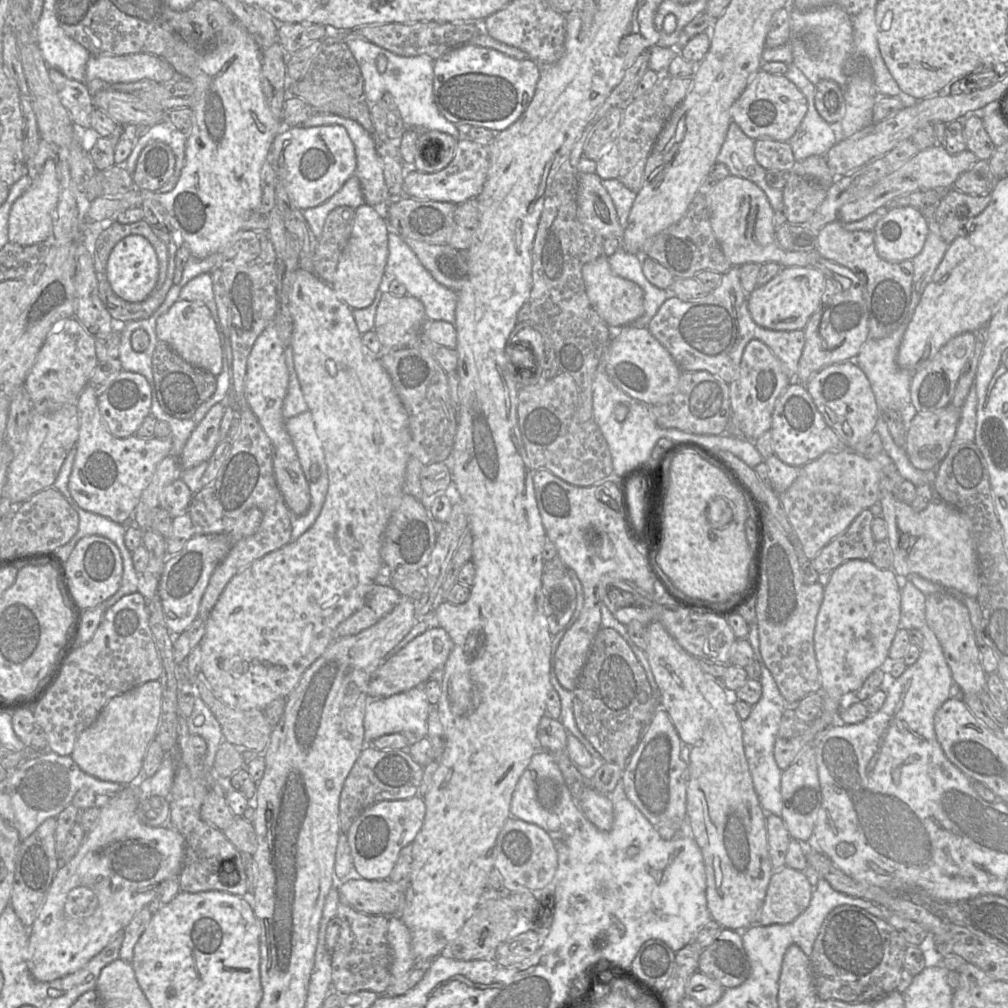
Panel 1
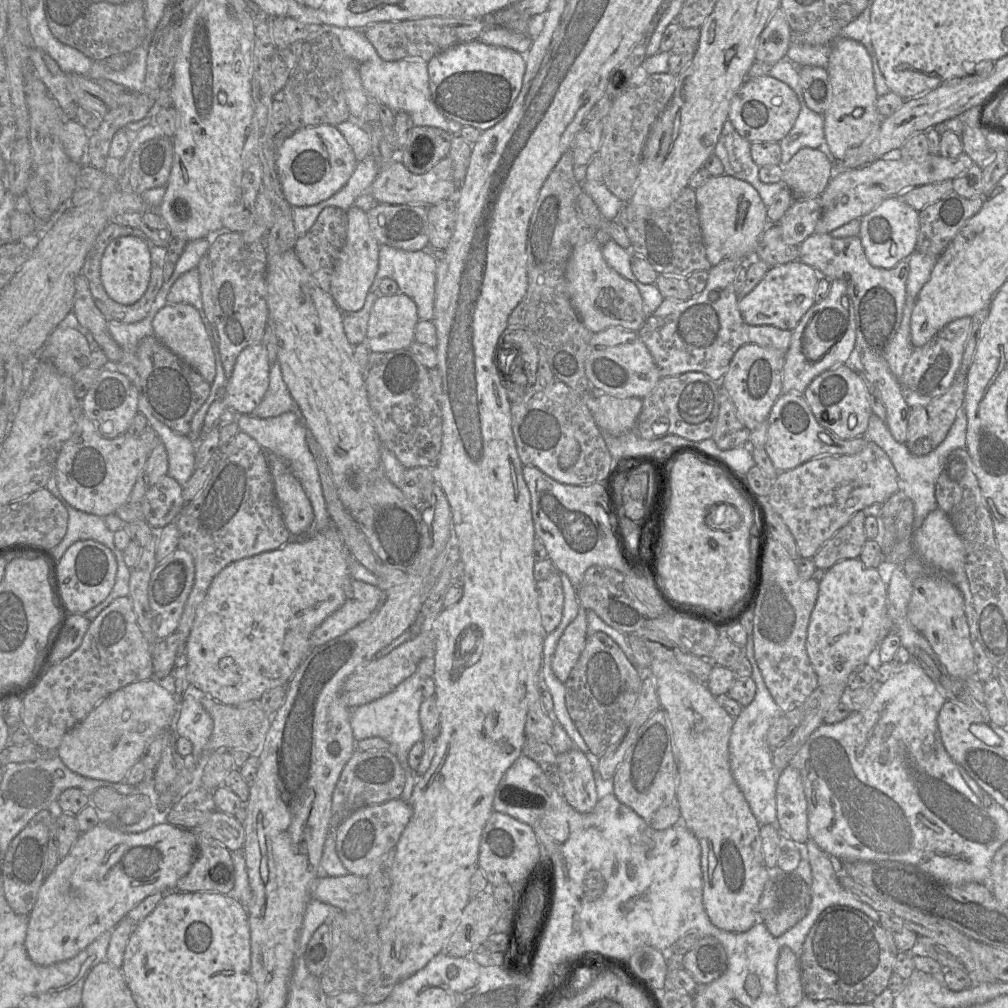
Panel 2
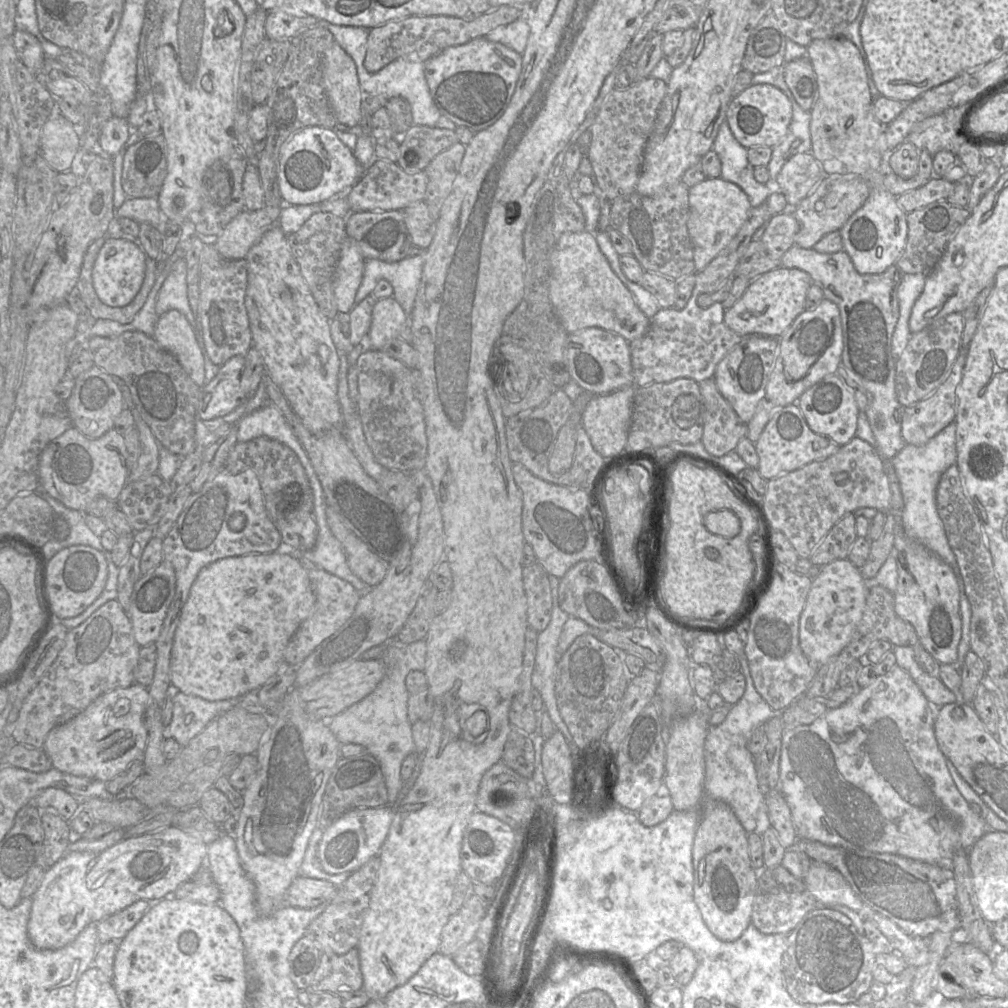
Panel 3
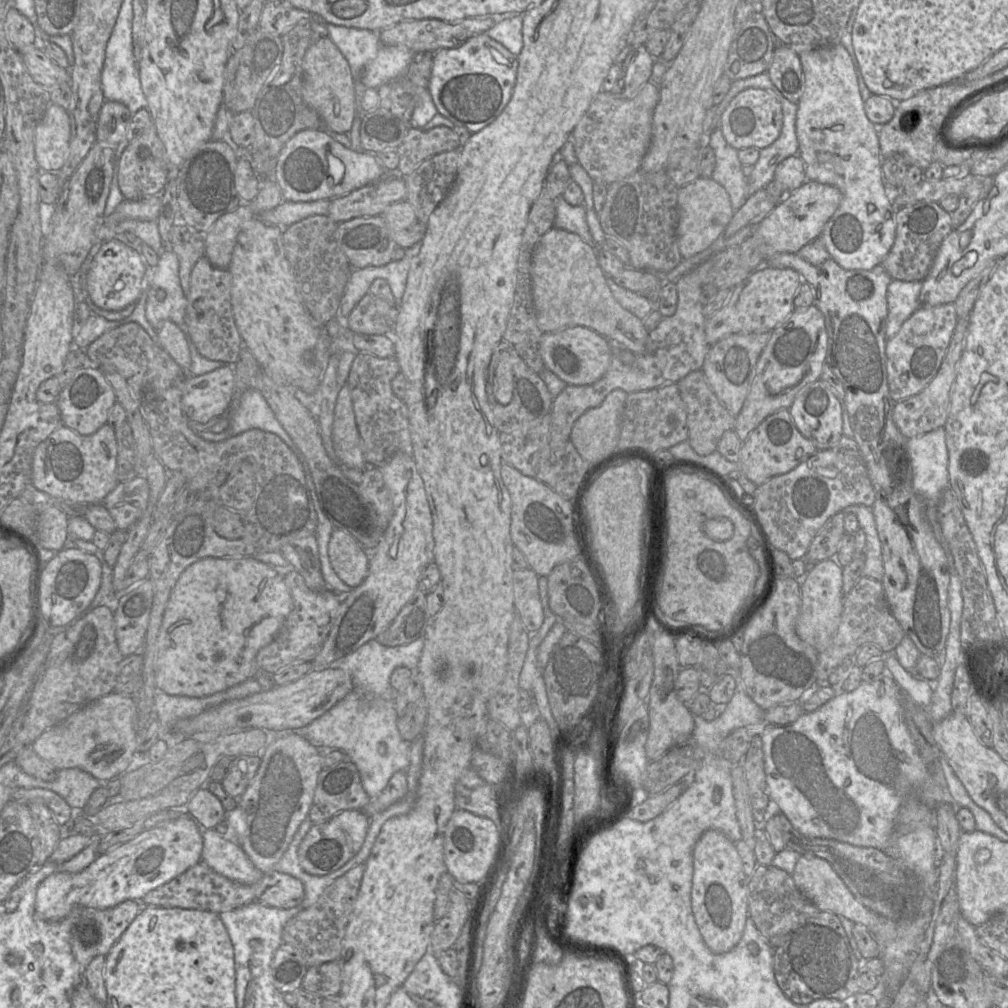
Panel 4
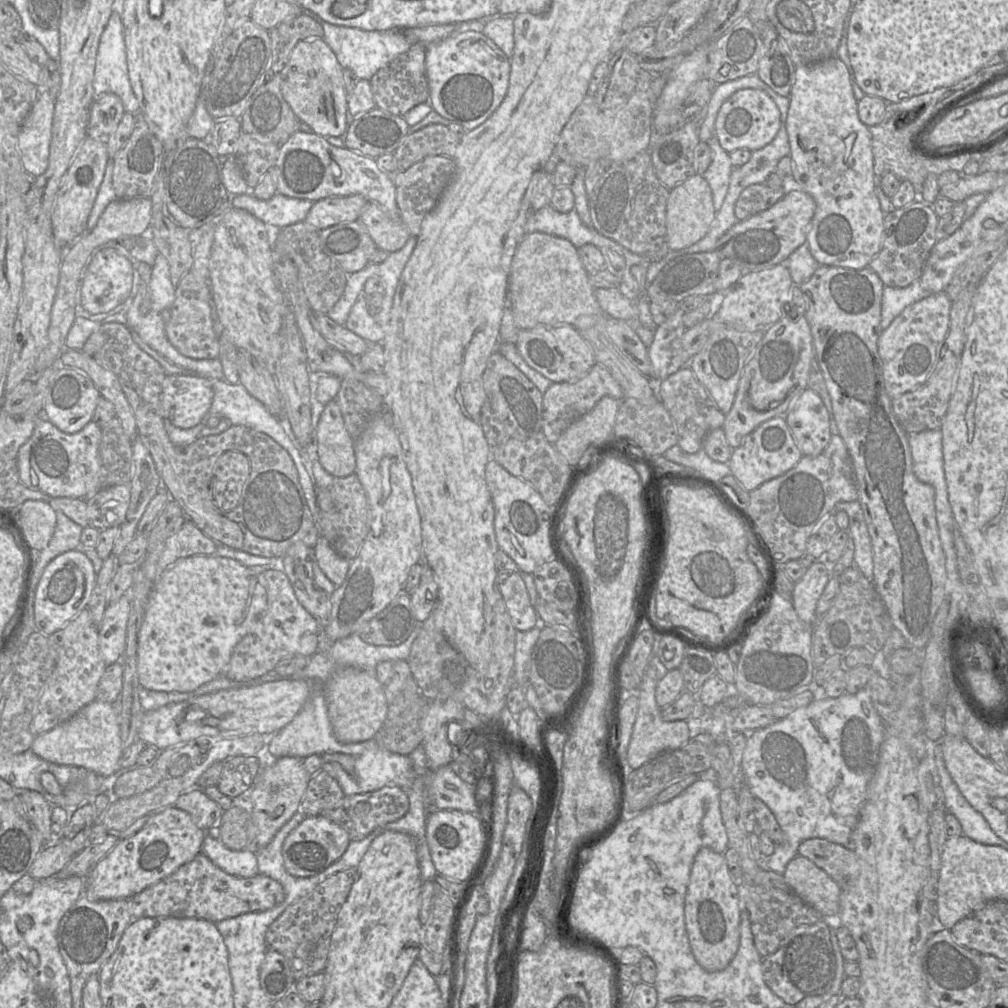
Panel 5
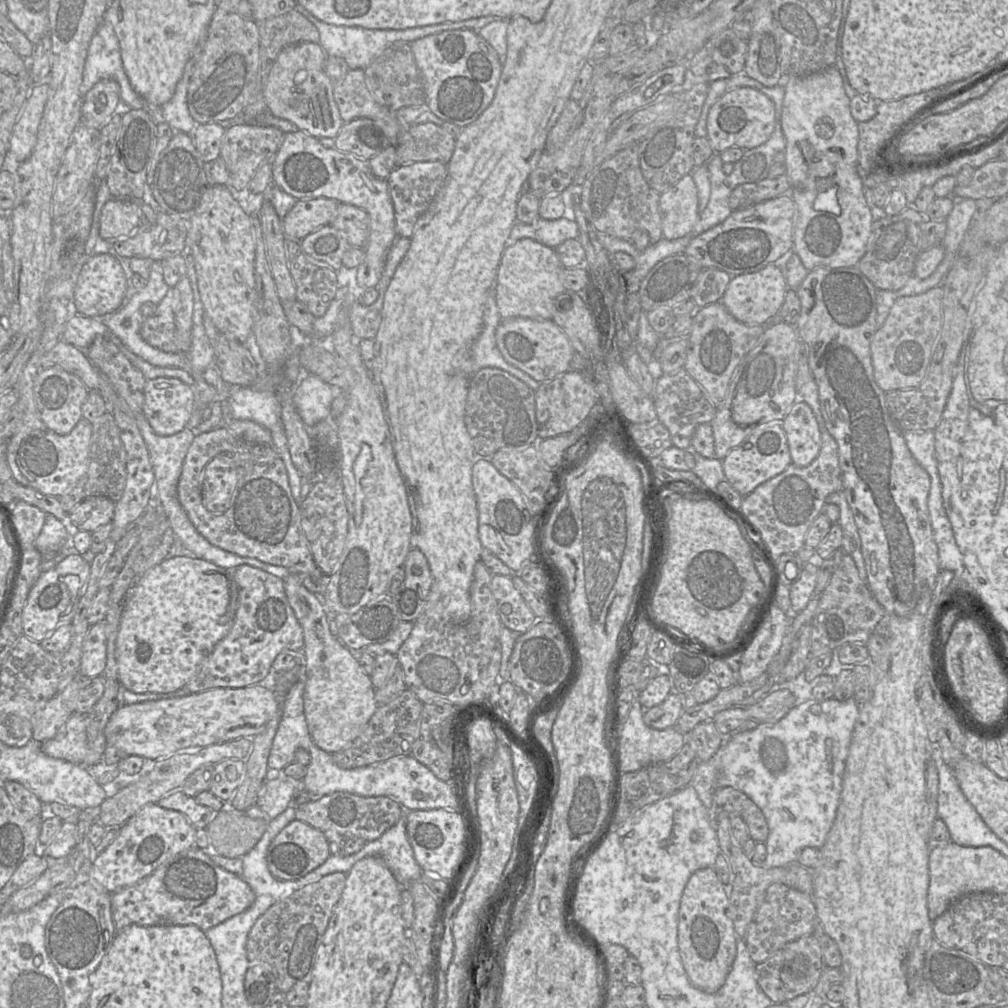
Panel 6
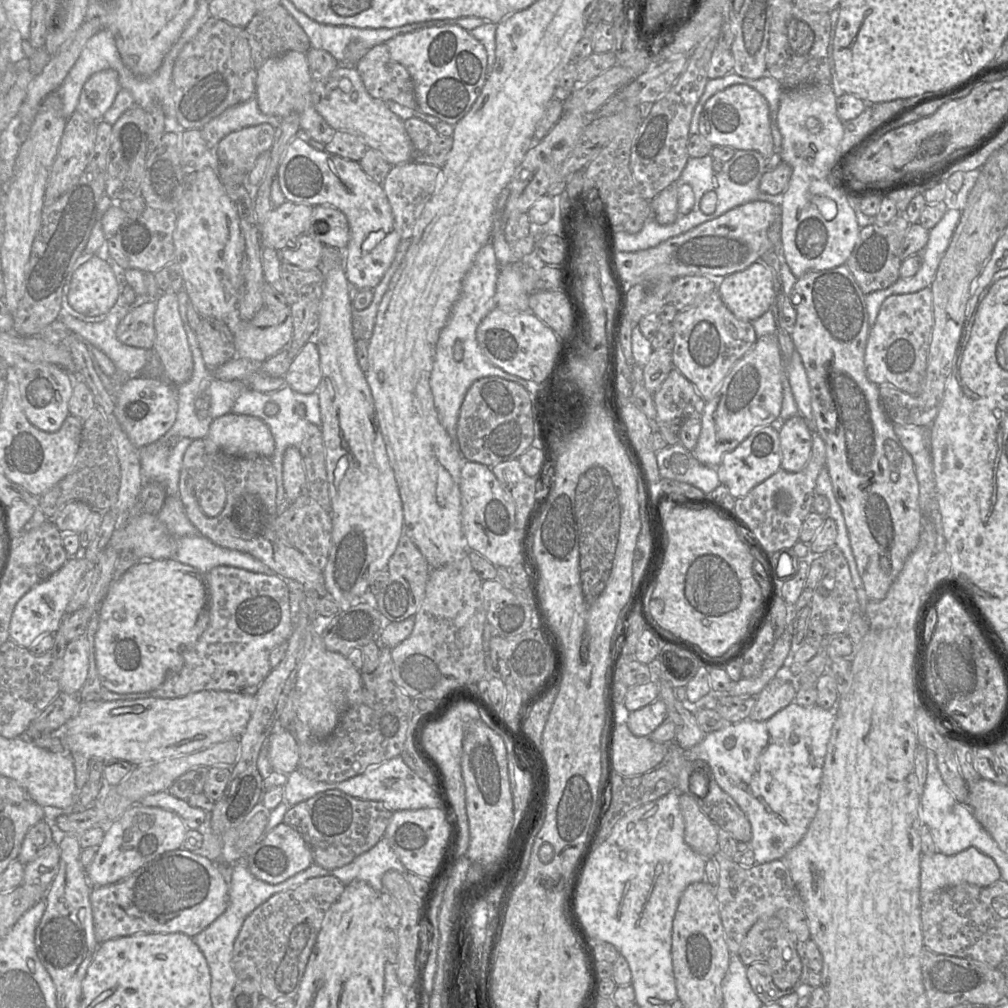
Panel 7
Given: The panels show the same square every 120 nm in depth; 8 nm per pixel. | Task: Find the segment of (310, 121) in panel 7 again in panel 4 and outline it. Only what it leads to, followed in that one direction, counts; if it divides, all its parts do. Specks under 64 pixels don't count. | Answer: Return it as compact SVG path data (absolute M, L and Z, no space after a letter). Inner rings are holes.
M329 37L312 43L304 54L301 64L301 95L327 128L336 133L350 132L355 116L354 79L347 60Z

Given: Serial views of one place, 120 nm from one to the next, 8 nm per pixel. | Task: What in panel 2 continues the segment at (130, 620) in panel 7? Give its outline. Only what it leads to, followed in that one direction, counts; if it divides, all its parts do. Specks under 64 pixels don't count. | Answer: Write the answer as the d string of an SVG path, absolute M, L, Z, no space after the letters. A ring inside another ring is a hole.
M331 524L326 530L306 541L297 542L291 538L289 542L276 550L262 552L252 557L234 561L226 566L213 579L205 598L197 607L190 634L185 642L186 666L190 683L218 702L231 706L246 701L259 701L266 691L288 685L295 671L312 650L309 642L311 633L330 614L340 608L347 598L347 591L352 580L348 570L349 559L351 556L339 532Z

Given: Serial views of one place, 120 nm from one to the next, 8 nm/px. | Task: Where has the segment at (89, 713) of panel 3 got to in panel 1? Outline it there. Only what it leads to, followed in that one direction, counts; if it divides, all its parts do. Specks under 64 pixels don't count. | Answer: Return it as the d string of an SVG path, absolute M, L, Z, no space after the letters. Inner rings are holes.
M159 680L141 685L111 698L95 722L78 736L70 757L85 773L100 780L129 784L140 773L161 714L162 688Z

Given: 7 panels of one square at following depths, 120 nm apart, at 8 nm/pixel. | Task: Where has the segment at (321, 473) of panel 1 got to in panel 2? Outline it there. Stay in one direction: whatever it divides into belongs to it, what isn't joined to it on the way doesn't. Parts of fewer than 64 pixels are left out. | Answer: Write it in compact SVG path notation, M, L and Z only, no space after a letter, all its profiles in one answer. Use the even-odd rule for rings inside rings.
M294 410L270 418L257 418L250 416L250 414L239 414L237 424L239 431L255 439L267 454L275 454L285 459L289 463L293 475L303 486L311 503L314 519L307 531L292 537L293 540L297 542L306 541L326 530L331 525L331 520L326 511L317 463L307 444L308 429L299 413Z

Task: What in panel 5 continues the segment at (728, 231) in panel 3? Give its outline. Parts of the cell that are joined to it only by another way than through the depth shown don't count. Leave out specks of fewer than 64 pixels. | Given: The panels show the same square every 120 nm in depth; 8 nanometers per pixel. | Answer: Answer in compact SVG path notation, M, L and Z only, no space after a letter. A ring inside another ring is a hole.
M699 174L689 177L670 190L666 205L667 242L670 250L678 251L700 241L709 231L716 210L711 188Z

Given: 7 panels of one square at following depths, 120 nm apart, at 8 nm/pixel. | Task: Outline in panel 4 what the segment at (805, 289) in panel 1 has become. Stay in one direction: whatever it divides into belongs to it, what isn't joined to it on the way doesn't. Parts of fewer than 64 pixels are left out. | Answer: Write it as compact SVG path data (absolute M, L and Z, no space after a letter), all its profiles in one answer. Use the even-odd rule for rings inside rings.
M765 264L754 270L740 284L730 289L724 306L705 323L705 335L710 345L736 333L771 332L793 312L793 301L803 280L791 268L772 268Z

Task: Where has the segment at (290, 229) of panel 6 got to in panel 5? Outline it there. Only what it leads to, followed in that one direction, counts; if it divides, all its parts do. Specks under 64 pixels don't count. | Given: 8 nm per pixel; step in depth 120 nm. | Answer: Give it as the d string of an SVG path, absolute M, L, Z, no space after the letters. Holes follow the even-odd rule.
M361 195L327 197L313 202L305 222L318 230L359 219L369 202Z

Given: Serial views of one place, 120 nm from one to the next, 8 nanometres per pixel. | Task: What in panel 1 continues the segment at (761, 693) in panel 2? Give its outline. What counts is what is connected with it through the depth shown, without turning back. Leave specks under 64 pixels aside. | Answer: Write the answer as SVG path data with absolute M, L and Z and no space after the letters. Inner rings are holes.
M757 622L749 624L749 632L746 639L752 647L755 660L760 665L761 676L759 680L762 685L762 696L758 703L752 707L748 718L742 721L743 747L752 777L754 790L762 809L766 812L766 815L774 814L781 817L781 776L783 771L778 767L774 759L774 746L778 737L778 730L782 715L788 705L782 697L769 669L762 659Z

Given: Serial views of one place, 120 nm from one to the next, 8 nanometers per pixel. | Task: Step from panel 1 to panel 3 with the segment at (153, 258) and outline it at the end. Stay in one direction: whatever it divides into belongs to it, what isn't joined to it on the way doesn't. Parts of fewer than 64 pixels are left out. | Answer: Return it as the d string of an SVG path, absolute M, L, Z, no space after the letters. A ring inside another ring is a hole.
M108 239L105 242L92 271L93 286L102 303L110 307L124 307L135 299L144 282L146 257L142 247L128 240Z

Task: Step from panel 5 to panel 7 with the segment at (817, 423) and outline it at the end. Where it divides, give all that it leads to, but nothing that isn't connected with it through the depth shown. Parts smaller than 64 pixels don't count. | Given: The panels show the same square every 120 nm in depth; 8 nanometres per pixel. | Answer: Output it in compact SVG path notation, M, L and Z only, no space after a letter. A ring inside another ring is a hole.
M801 415L779 424L781 469L799 472L808 463L812 452L812 432L806 419Z

